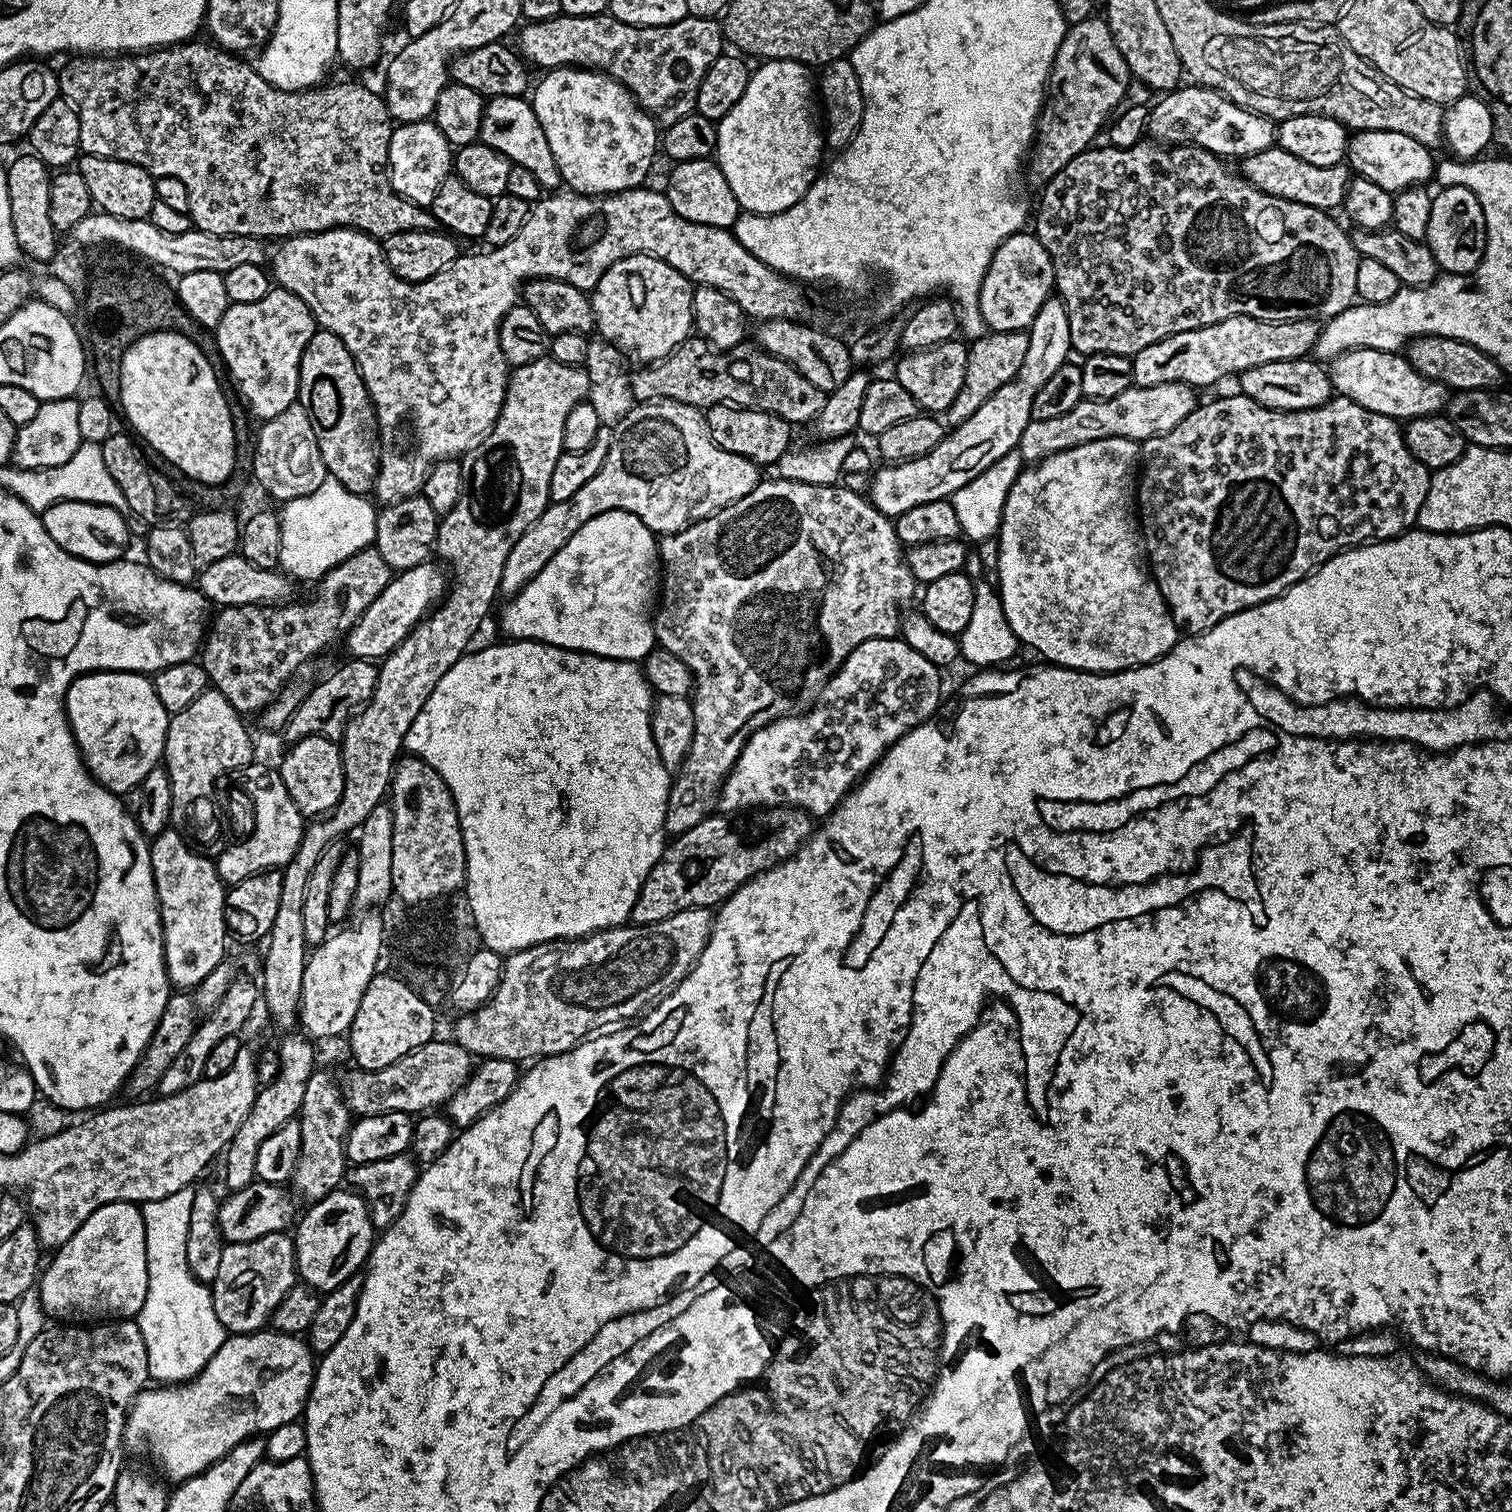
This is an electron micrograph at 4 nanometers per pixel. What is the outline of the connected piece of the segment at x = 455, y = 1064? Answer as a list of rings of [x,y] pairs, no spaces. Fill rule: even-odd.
[[[433,1038],[426,1041],[418,1050],[398,1058],[382,1070],[361,1072],[352,1070],[342,1080],[342,1095],[345,1104],[357,1117],[386,1114],[387,1112],[407,1112],[424,1114],[447,1105],[448,1099],[461,1088],[474,1071],[474,1057],[451,1038]]]

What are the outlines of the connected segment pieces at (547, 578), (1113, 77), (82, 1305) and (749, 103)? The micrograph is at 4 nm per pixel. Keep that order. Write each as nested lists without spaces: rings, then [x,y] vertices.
[[[610,510],[590,518],[590,522],[575,532],[570,542],[566,542],[566,546],[562,546],[562,550],[558,550],[558,554],[554,554],[554,558],[550,558],[550,562],[505,603],[508,605],[500,612],[500,628],[508,635],[505,637],[512,640],[540,640],[571,652],[640,662],[657,647],[653,620],[661,584],[657,533],[648,529],[642,518],[626,510]]]
[[[1093,14],[1086,18],[1086,22],[1071,25],[1065,31],[1062,42],[1058,46],[1058,54],[1054,54],[1040,118],[1036,121],[1034,143],[1026,160],[1026,180],[1028,176],[1032,184],[1047,185],[1048,180],[1054,178],[1054,174],[1058,174],[1062,166],[1066,166],[1066,162],[1070,162],[1078,154],[1087,152],[1093,147],[1095,140],[1092,139],[1099,132],[1101,135],[1110,117],[1124,104],[1126,86],[1129,83],[1130,73],[1126,66],[1126,58],[1122,58],[1122,50],[1118,50],[1118,45],[1114,43],[1114,34],[1110,30],[1107,19],[1103,15]]]
[[[97,1214],[86,1218],[86,1222],[82,1222],[82,1226],[78,1226],[78,1230],[71,1236],[61,1248],[55,1249],[52,1261],[47,1261],[46,1267],[38,1276],[38,1291],[40,1293],[40,1305],[44,1307],[45,1313],[49,1317],[52,1316],[53,1321],[68,1322],[71,1316],[92,1316],[88,1318],[103,1318],[108,1322],[118,1320],[130,1320],[139,1317],[142,1306],[146,1302],[146,1290],[148,1289],[148,1263],[146,1262],[146,1226],[144,1225],[143,1215],[136,1216],[104,1216],[105,1214]]]
[[[765,60],[759,66],[760,69],[752,72],[746,94],[738,98],[738,106],[734,106],[734,110],[716,125],[718,142],[714,159],[745,213],[773,216],[794,206],[816,180],[821,167],[820,155],[826,152],[826,132],[818,111],[818,88],[813,73],[812,76],[808,73],[811,72],[809,65],[793,60]]]

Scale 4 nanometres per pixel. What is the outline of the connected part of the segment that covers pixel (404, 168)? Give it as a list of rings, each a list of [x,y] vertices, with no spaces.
[[[431,119],[393,127],[392,137],[388,140],[388,181],[402,199],[431,209],[438,186],[442,186],[453,168],[454,149]]]

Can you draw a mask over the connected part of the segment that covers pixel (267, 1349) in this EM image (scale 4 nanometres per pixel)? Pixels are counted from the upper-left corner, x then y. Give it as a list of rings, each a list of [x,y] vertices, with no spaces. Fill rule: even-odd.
[[[275,1330],[229,1335],[222,1346],[218,1346],[214,1358],[210,1358],[204,1369],[191,1380],[167,1386],[148,1386],[136,1395],[124,1421],[124,1444],[132,1448],[140,1443],[148,1444],[148,1452],[164,1471],[165,1481],[188,1480],[206,1471],[242,1441],[264,1434],[260,1432],[272,1432],[291,1420],[299,1421],[315,1375],[314,1353],[307,1339]]]

